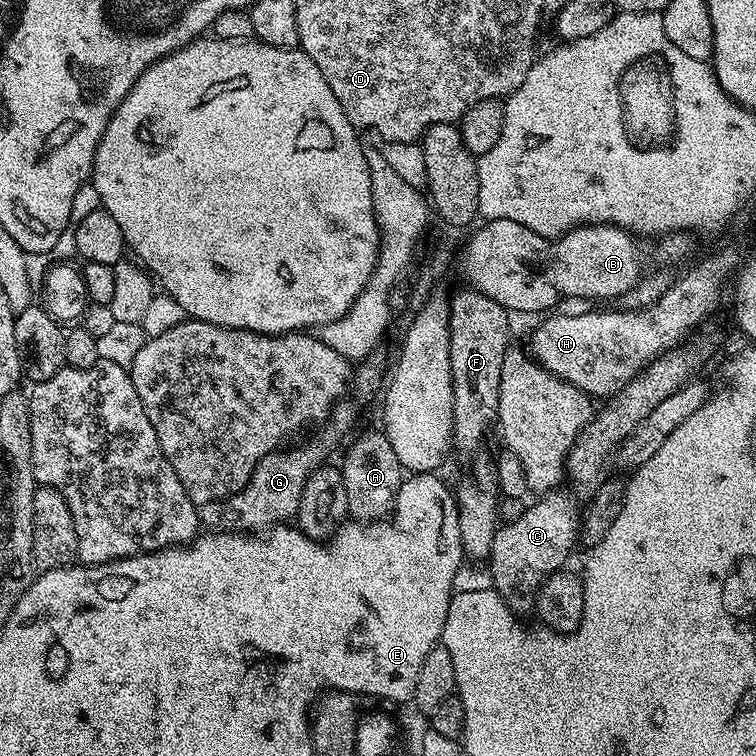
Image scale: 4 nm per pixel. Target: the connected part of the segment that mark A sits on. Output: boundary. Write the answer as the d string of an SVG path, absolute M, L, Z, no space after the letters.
M383 431L364 432L348 448L348 453L344 456L344 464L339 465L342 478L346 482L346 494L348 495L348 515L356 522L375 522L385 519L391 513L396 495L401 484L406 479L404 467L398 462L398 457L394 454L394 449L390 447L390 438L386 438Z

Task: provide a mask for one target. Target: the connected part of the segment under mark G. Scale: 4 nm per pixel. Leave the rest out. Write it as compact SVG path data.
M337 402L328 413L328 419L323 421L320 433L316 436L316 444L304 444L301 448L292 448L289 452L285 450L277 450L271 452L266 458L262 458L258 462L258 466L254 470L254 474L250 478L250 482L241 492L235 492L233 496L228 497L223 502L215 504L199 505L201 525L208 530L219 530L223 533L234 532L237 534L260 534L265 530L271 530L277 526L283 525L285 522L291 521L298 510L298 502L302 502L302 486L306 486L308 475L317 466L325 463L329 459L328 456L332 452L332 447L347 434L352 424L356 420L356 408L352 404L344 404L345 402Z

